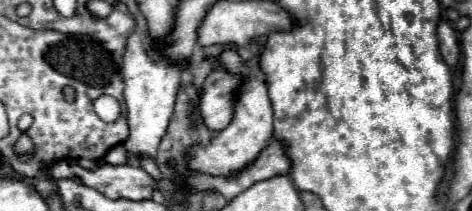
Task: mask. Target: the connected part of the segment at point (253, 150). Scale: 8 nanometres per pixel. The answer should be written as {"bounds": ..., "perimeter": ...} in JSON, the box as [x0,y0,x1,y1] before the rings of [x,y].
{"bounds":[188,76,272,176],"perimeter":[[[246,76],[238,92],[236,114],[230,126],[218,132],[208,146],[194,146],[188,166],[212,176],[232,176],[232,172],[242,172],[244,168],[248,168],[248,164],[252,164],[252,160],[256,160],[256,156],[260,156],[260,152],[270,144],[272,136],[272,102],[268,98],[268,88],[254,76]]]}

